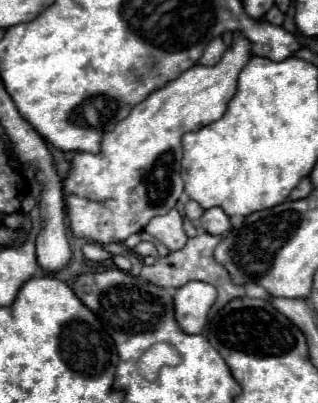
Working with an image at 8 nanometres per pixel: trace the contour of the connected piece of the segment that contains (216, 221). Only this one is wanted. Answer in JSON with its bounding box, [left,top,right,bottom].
[200,208,232,234]

